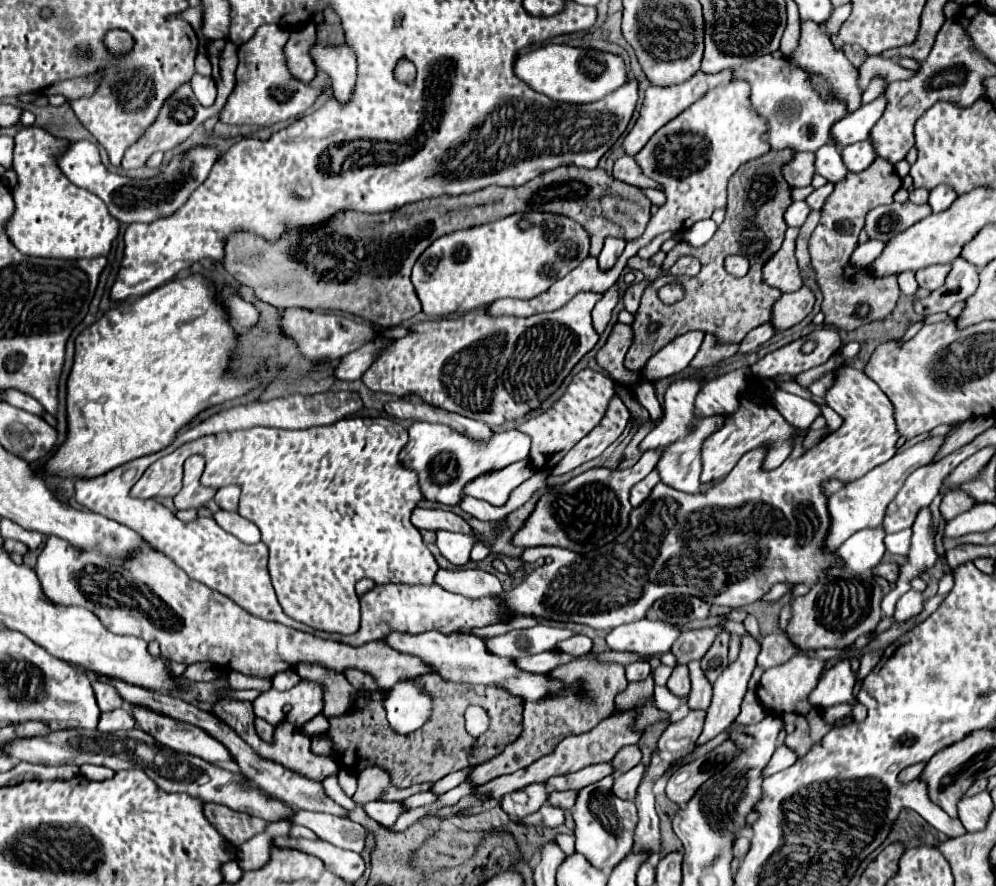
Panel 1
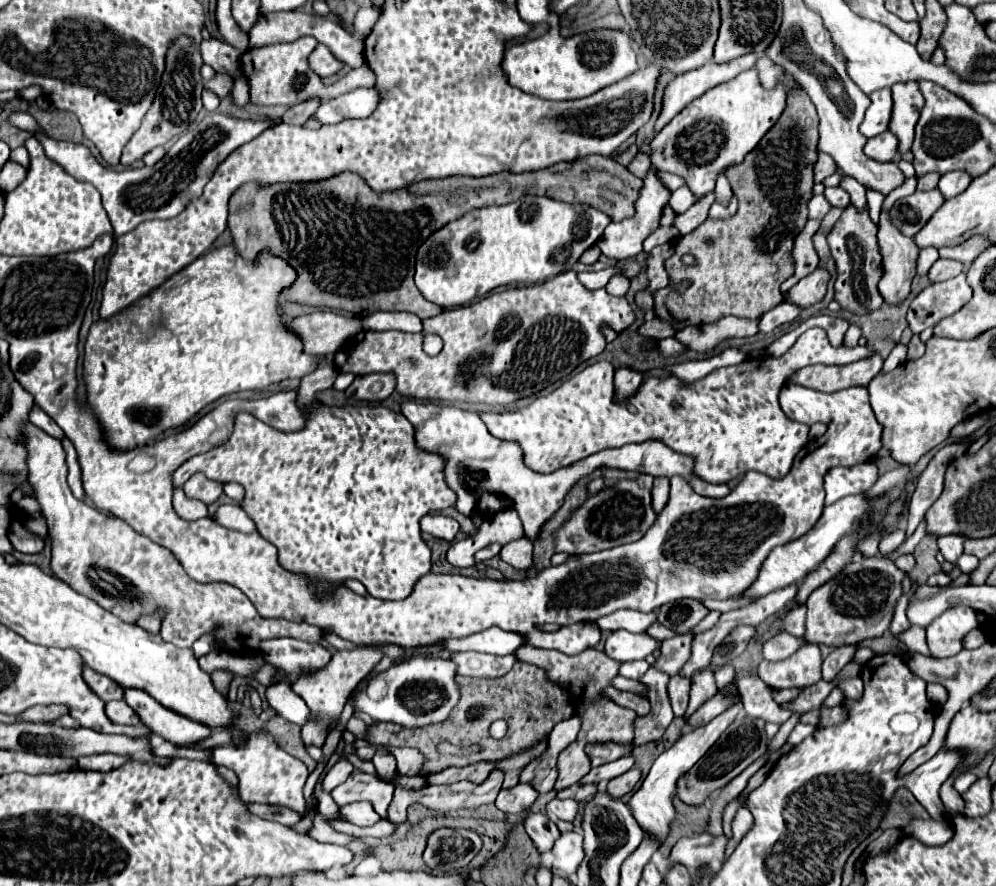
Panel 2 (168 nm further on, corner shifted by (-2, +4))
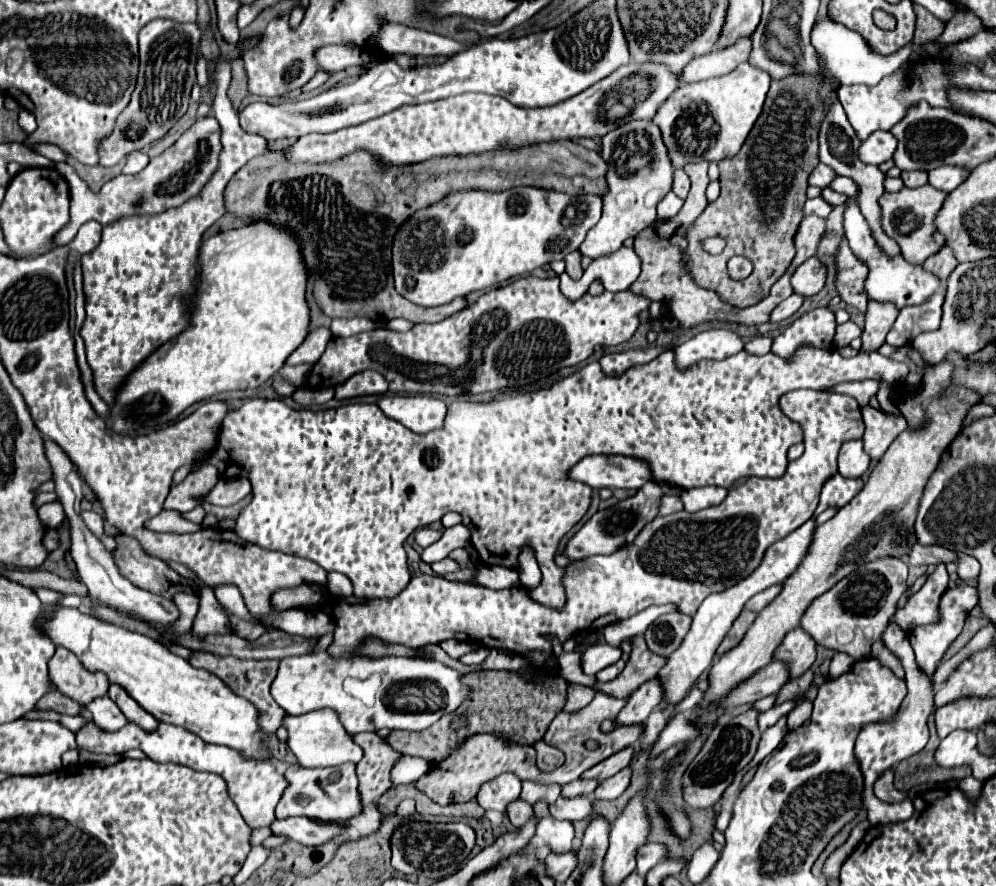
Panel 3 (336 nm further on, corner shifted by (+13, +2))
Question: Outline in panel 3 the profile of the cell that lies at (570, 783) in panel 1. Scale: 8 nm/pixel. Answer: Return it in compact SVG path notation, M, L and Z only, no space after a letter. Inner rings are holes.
M627 746L625 750L621 750L621 752L613 754L613 756L609 756L607 760L599 762L597 766L593 766L593 768L591 768L591 770L587 770L585 774L581 774L581 778L593 778L593 780L601 782L601 780L605 780L605 778L613 776L615 772L619 772L621 768L629 766L631 756L633 756L633 746Z

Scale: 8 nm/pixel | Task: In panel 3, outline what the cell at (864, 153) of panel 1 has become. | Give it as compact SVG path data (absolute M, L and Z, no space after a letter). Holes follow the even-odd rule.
M873 132L873 136L869 136L861 148L859 148L859 158L865 164L881 164L885 160L889 160L893 156L897 148L897 140L891 132Z

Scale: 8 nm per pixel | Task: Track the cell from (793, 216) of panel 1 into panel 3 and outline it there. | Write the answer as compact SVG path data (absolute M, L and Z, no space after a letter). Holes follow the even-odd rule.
M813 198L813 200L807 200L807 202L805 202L805 206L803 206L803 216L815 214L815 216L825 218L829 212L831 212L831 206L829 206L823 198Z

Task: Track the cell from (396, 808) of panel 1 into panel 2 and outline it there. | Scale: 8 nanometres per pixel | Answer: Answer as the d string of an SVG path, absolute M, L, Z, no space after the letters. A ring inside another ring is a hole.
M352 802L352 804L340 806L338 814L340 814L340 820L350 822L350 824L360 826L360 828L372 826L372 824L376 824L380 820L380 816L372 810L370 802Z

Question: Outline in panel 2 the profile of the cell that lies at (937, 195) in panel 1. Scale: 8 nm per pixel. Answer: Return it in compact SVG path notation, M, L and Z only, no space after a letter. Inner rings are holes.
M954 170L954 172L948 172L940 178L938 182L938 190L944 194L944 198L954 198L958 196L960 192L964 192L972 182L972 176L964 170Z

